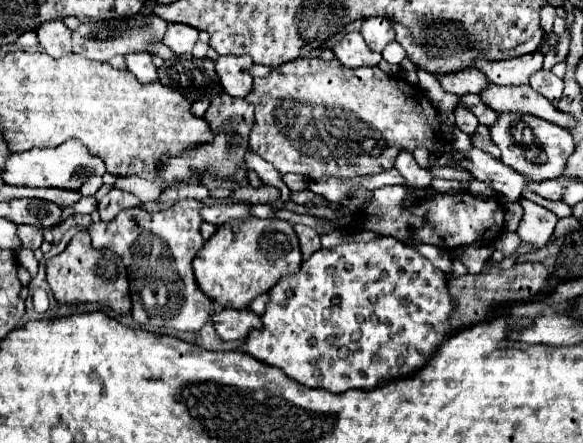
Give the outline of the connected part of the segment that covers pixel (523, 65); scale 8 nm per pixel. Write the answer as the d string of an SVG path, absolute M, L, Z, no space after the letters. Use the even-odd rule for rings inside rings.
M533 51L531 55L523 55L523 59L499 59L495 63L487 63L479 59L475 69L483 71L487 79L495 85L525 85L529 83L531 73L539 71L543 65L543 53Z

